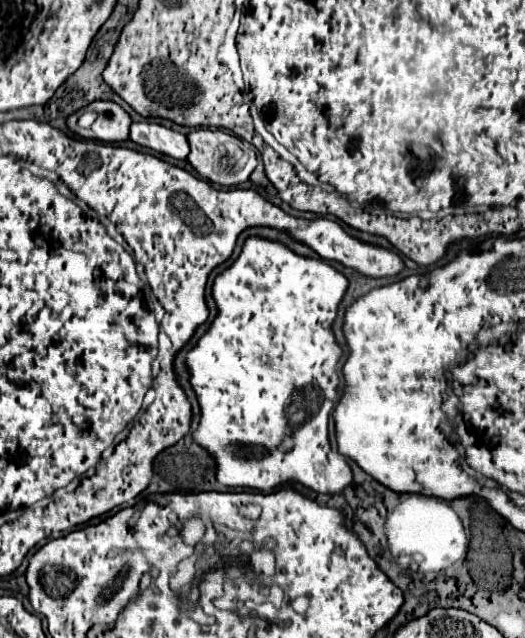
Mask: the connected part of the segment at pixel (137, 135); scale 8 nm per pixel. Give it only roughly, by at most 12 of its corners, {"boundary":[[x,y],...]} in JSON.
{"boundary":[[155,122],[131,124],[131,140],[159,154],[187,160],[185,134]]}

